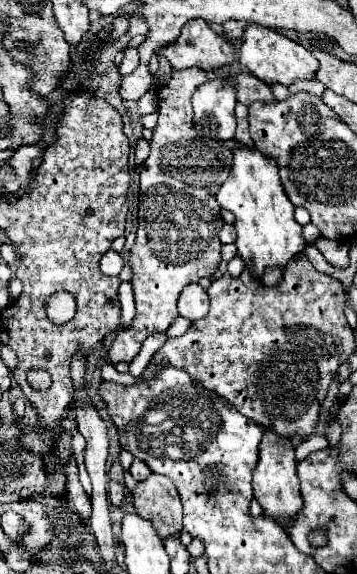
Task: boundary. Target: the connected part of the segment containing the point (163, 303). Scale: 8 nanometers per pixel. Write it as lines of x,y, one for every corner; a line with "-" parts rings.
198,68
186,70
172,70
172,76
158,88
158,126
150,140
150,156
144,162
140,172
140,204
138,204
138,234
136,244
130,252
130,268
132,268
132,288
134,288
134,302
136,302
136,316
130,328
118,332
114,344
108,350
110,364
126,362
130,364
138,352
142,342
154,332
166,332
174,318
178,316
176,300
184,286
198,282
200,278
210,278
220,264
220,232
223,226
220,204
216,202
218,188
226,182
230,168
232,168
232,150
226,148
220,140
206,138
194,132
192,120
192,104
190,98
194,90
204,82
206,72

